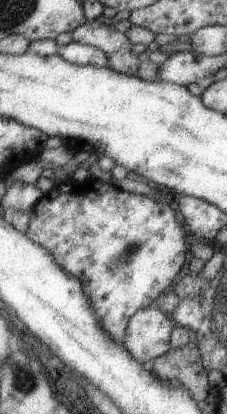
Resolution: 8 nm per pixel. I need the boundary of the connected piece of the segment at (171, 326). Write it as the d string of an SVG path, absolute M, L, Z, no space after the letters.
M155 304L141 308L129 319L124 347L137 362L145 364L172 347L170 334L174 329L178 327L172 317Z

